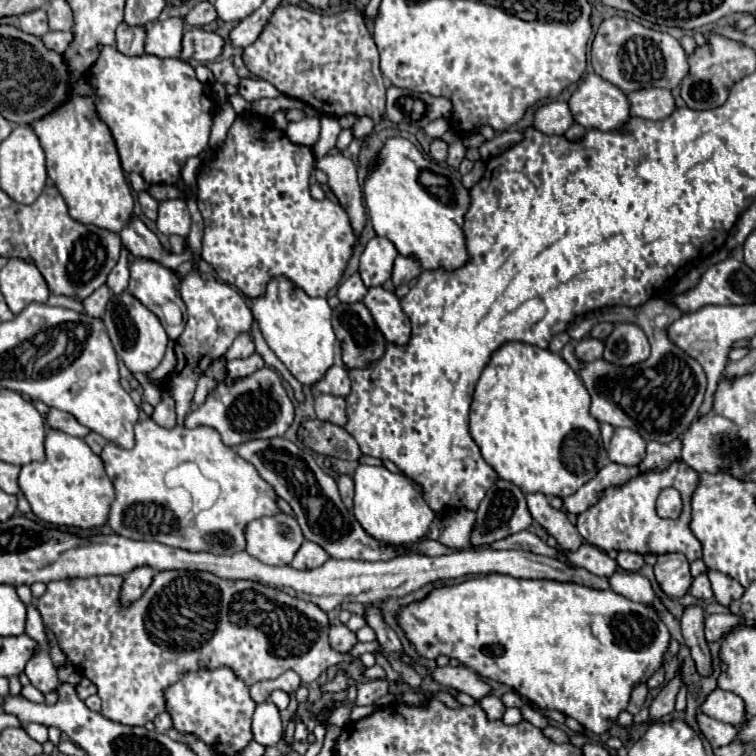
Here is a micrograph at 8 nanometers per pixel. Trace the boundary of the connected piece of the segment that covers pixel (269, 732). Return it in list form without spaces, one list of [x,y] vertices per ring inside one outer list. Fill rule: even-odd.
[[[262,702],[256,706],[252,718],[252,732],[254,732],[254,740],[262,746],[276,746],[282,740],[284,728],[282,728],[280,712],[272,702]]]

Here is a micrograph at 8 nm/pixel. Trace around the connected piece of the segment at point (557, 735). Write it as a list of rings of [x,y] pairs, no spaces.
[[[546,726],[546,728],[542,730],[542,734],[544,734],[546,738],[550,738],[550,740],[558,742],[558,744],[562,744],[562,742],[568,742],[568,734],[566,734],[564,730],[556,728],[556,726]]]

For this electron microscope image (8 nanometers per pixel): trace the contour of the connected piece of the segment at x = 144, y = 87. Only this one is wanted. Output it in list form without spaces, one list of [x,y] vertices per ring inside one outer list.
[[[104,46],[100,58],[92,68],[92,84],[96,90],[98,116],[108,124],[124,172],[138,172],[148,184],[178,184],[182,180],[184,162],[190,156],[198,156],[210,140],[210,128],[214,124],[216,106],[208,84],[200,84],[194,68],[180,58],[158,56],[124,56],[114,46]]]

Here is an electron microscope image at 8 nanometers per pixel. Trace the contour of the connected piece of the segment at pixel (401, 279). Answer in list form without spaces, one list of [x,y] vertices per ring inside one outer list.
[[[398,256],[398,258],[396,258],[396,262],[394,262],[392,282],[394,282],[394,286],[398,288],[398,286],[402,286],[402,284],[410,282],[412,278],[416,278],[420,272],[422,272],[422,270],[420,270],[420,266],[418,266],[414,260],[404,258],[404,256]]]

